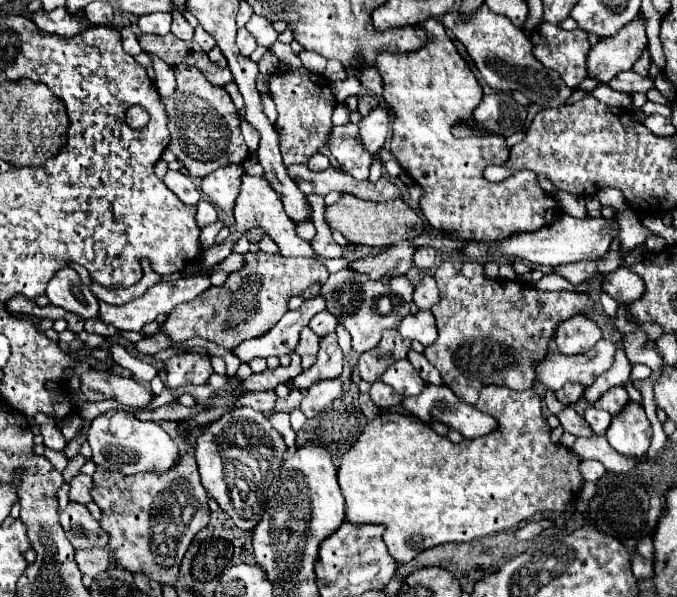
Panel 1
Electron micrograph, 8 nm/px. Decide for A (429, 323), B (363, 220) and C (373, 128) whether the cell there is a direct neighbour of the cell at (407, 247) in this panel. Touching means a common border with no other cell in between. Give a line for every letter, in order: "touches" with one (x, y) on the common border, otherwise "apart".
A: apart
B: touches (400, 241)
C: apart

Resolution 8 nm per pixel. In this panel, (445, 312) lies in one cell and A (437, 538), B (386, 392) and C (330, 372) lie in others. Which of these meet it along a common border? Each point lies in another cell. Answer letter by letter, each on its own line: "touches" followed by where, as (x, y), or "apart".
A: touches (499, 385)
B: apart
C: apart

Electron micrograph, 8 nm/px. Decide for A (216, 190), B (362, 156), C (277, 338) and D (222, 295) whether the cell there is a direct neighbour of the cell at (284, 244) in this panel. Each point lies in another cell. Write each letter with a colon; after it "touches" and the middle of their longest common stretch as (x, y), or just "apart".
A: touches (238, 191)
B: apart
C: apart
D: touches (297, 256)

